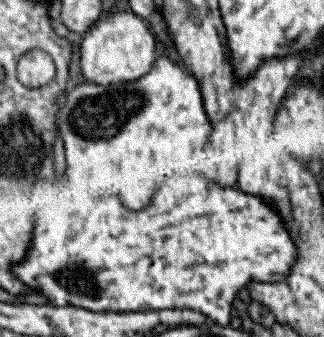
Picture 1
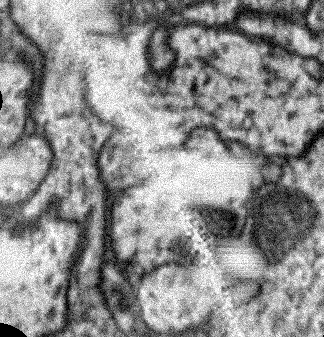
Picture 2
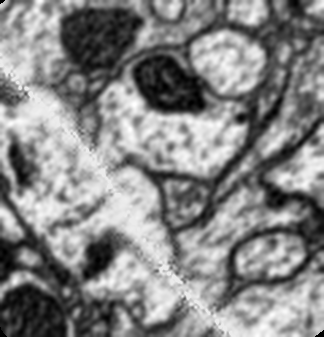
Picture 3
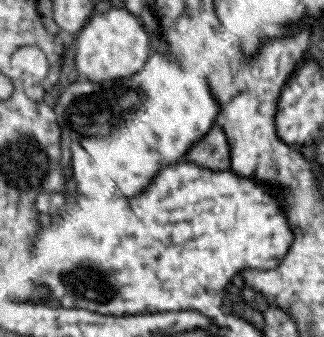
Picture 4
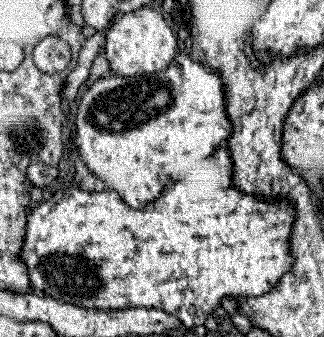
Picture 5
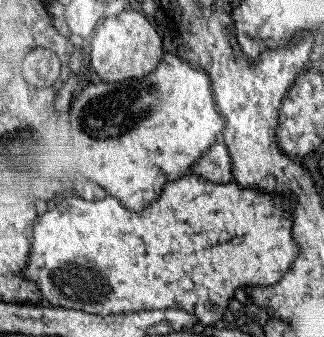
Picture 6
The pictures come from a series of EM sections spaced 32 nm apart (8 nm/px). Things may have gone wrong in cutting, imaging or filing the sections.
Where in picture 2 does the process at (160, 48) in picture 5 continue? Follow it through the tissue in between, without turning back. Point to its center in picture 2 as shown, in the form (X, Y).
(174, 298)

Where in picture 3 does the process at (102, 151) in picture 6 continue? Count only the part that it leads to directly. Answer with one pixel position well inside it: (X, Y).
(156, 112)

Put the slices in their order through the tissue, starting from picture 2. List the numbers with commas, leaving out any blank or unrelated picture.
2, 3, 1, 4, 6, 5

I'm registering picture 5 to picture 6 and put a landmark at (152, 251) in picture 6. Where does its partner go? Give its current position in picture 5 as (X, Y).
(143, 249)

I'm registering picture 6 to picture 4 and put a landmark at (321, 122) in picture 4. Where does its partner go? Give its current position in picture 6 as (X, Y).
(322, 137)

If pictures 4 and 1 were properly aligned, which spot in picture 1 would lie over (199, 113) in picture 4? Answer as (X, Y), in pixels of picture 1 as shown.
(194, 130)

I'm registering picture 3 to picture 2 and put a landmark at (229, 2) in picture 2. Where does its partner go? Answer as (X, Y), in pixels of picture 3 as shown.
(12, 255)

